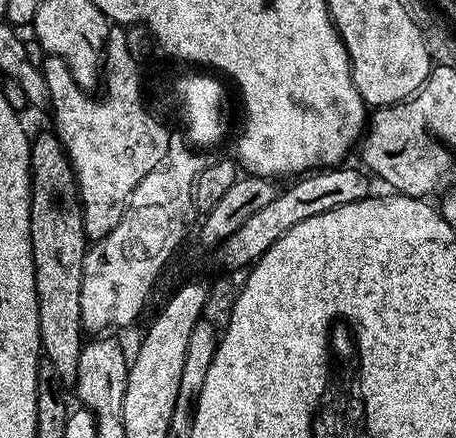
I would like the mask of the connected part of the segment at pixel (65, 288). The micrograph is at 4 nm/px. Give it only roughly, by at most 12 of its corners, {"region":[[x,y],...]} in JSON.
{"region":[[55,134],[31,140],[30,245],[43,358],[75,380],[80,186]]}

